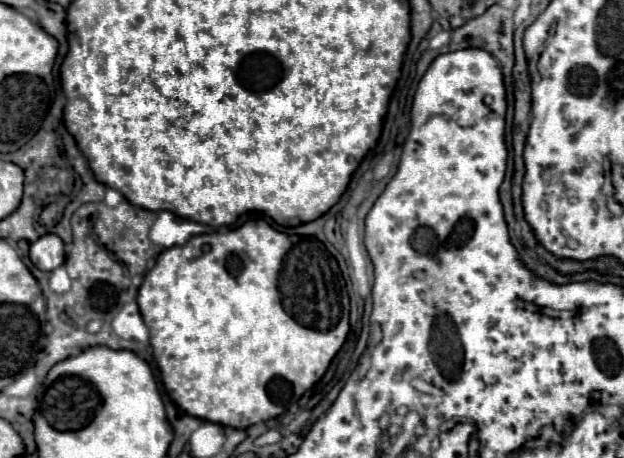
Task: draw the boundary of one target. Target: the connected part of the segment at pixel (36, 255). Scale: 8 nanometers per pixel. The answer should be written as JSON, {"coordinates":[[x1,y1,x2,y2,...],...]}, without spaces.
{"coordinates":[[45,234,41,236,37,242,31,244,31,252,29,252,31,262,45,272,51,272,55,268,59,268,65,262,65,246,63,240,55,234]]}

